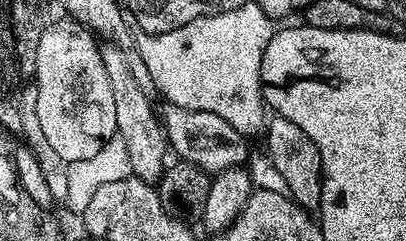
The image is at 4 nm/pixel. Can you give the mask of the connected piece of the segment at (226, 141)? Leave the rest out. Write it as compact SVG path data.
M173 105L163 106L160 120L166 131L166 141L171 152L174 151L179 160L191 163L211 173L227 171L233 167L243 166L246 159L247 136L241 135L224 117L216 117L216 113L204 113L196 109L184 109Z

